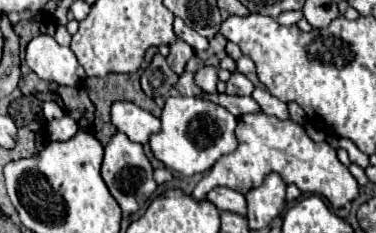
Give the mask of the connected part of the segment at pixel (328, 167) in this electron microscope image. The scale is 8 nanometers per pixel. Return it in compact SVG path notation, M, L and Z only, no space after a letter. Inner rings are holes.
M266 113L244 115L238 119L236 137L236 151L232 151L230 155L222 155L222 159L218 159L218 163L190 193L194 201L204 201L214 187L230 187L246 193L252 187L260 187L268 173L278 173L284 183L294 183L302 193L318 193L326 197L334 209L340 209L346 203L354 201L360 193L360 185L350 175L348 167L338 161L336 149L328 143L314 143L306 135L304 127L290 119L280 121L278 117Z

